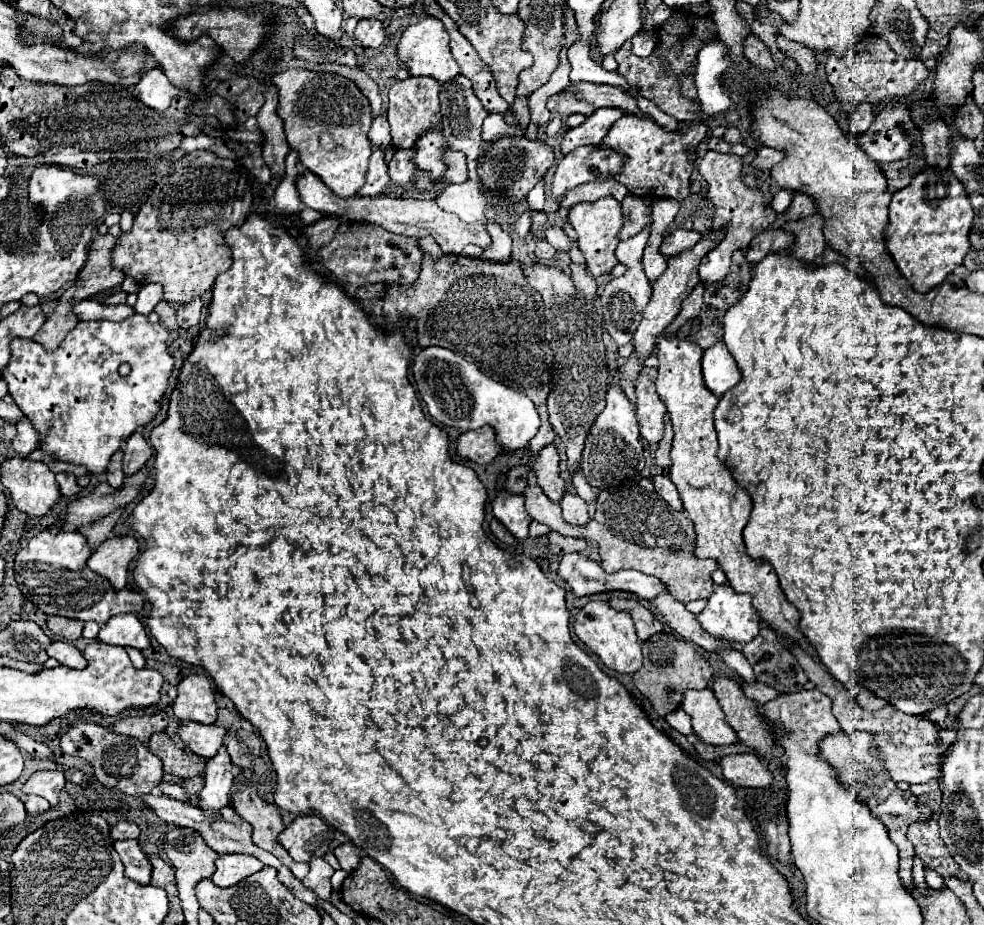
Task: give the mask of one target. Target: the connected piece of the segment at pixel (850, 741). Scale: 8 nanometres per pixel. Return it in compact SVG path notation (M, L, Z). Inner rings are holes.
M837 732L837 734L827 734L821 744L819 744L819 756L825 758L825 762L829 762L835 772L839 772L839 780L843 784L847 784L849 788L853 788L857 792L857 796L861 798L861 802L865 802L871 810L871 814L881 820L889 832L889 838L893 840L893 844L899 848L899 876L903 880L905 888L913 886L913 844L907 840L905 832L909 828L909 824L917 822L917 820L927 820L933 810L925 808L919 804L917 796L913 796L909 790L901 792L897 788L897 784L891 780L889 772L885 772L881 758L877 756L877 746L873 744L873 734L871 732L853 732L853 736L845 736L845 732Z

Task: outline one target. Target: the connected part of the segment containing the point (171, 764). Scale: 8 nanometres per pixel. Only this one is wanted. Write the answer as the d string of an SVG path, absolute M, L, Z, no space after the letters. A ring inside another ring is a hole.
M165 730L155 732L149 738L147 748L161 758L163 772L175 776L175 780L191 780L195 776L203 776L207 758L201 758L187 748L177 746Z

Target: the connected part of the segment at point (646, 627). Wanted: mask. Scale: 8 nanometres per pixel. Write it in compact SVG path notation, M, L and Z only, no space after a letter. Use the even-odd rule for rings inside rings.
M611 598L609 606L615 608L615 610L627 610L631 614L631 618L635 622L635 628L637 628L637 636L641 640L649 640L653 634L663 630L663 624L639 600L633 600L633 598L629 598L629 600L627 598Z

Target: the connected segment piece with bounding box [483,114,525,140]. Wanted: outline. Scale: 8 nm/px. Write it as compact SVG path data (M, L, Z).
M489 114L483 123L483 140L493 140L495 136L501 136L501 134L517 134L523 136L525 130L519 130L519 128L513 128L513 126L507 126L503 116L499 114Z

